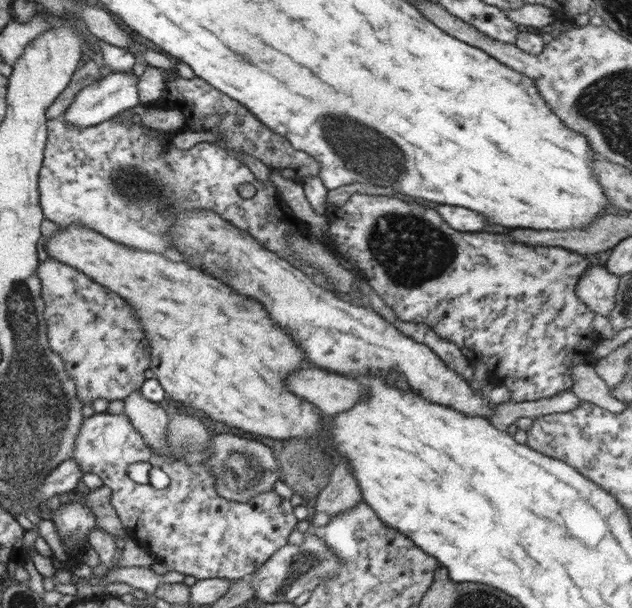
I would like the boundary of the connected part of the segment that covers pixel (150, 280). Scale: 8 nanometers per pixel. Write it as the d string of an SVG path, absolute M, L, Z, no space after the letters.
M72 226L58 229L56 233L45 241L44 249L45 258L58 260L69 267L76 267L78 271L84 271L86 275L92 275L92 279L96 279L96 283L104 283L104 287L112 287L112 291L120 291L120 295L124 295L124 299L128 299L128 303L132 303L132 307L136 307L136 315L140 315L140 323L144 323L144 332L147 333L148 348L151 349L152 371L172 399L186 403L186 405L192 405L192 411L200 411L200 415L208 415L216 421L230 425L230 427L244 429L244 435L260 435L260 439L280 439L287 443L290 437L306 437L308 433L314 437L314 435L322 435L324 433L322 417L320 415L316 417L312 405L308 405L308 401L305 399L294 397L282 385L282 381L289 376L288 373L290 371L310 367L305 355L303 355L303 351L301 351L300 342L296 342L294 336L290 332L286 332L284 327L273 323L265 307L259 301L236 293L229 285L222 284L212 276L204 275L202 270L194 268L194 266L188 265L184 261L179 261L175 258L172 258L172 261L168 261L170 257L114 243L108 237L100 235L99 232L92 231L88 227Z

